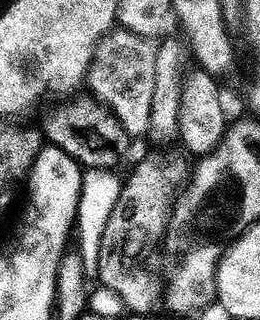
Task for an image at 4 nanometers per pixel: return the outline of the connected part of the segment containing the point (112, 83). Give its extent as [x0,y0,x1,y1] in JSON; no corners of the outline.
[87,28,157,138]

